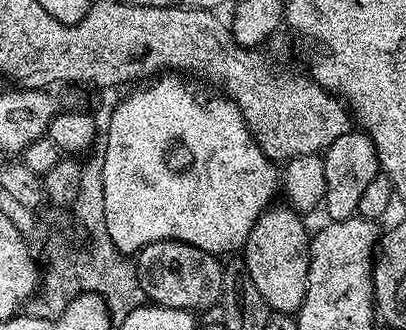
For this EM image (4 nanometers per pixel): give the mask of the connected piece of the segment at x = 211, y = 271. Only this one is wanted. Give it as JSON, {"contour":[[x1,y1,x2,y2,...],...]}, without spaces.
{"contour":[[155,242,144,246,135,255,136,278,149,303,201,312,217,305,222,292,224,266,215,254,194,248,185,242]]}

